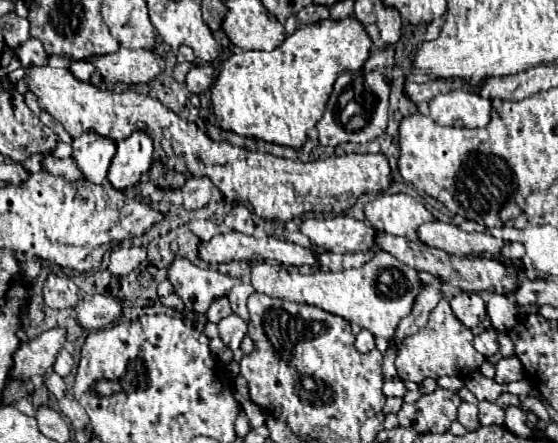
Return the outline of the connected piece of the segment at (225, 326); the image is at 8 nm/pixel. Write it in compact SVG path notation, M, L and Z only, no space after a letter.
M228 316L226 320L220 320L218 322L218 328L220 328L220 338L224 340L224 344L228 344L228 346L232 346L232 348L236 348L232 342L236 340L236 334L238 332L242 332L242 336L246 334L246 322L242 320L242 318L238 318L238 316Z

